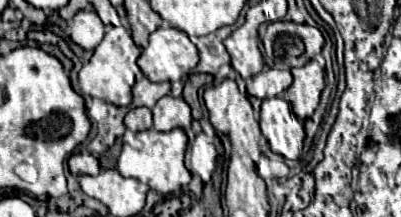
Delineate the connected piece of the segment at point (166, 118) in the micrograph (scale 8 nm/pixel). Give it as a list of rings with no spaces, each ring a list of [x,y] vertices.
[[[165,96],[153,108],[153,128],[169,132],[173,128],[191,128],[191,110],[183,98]]]

